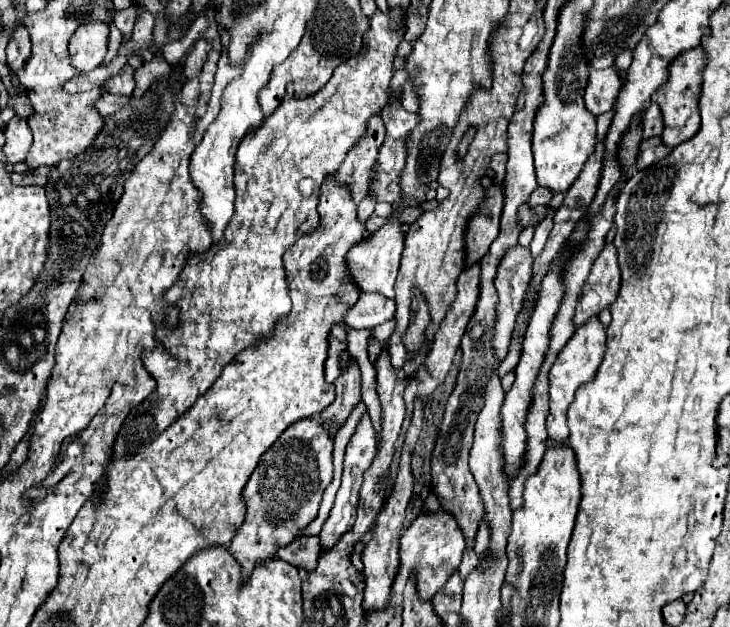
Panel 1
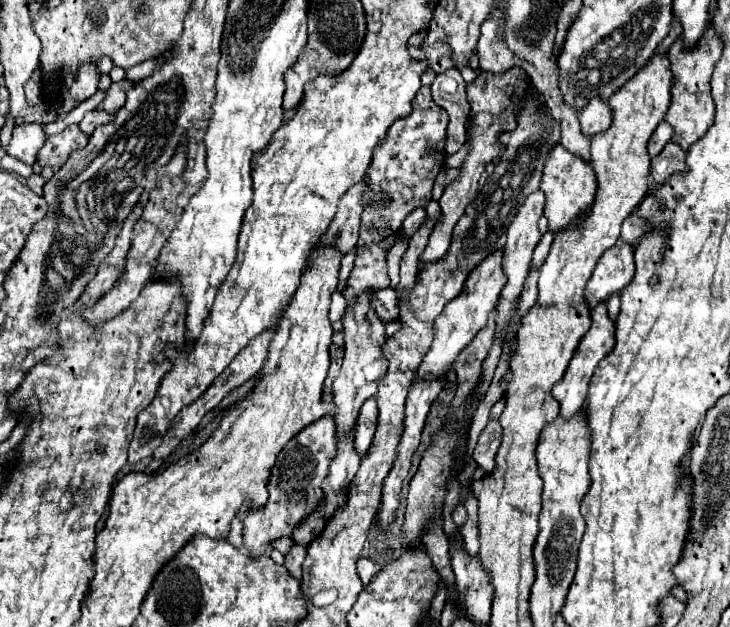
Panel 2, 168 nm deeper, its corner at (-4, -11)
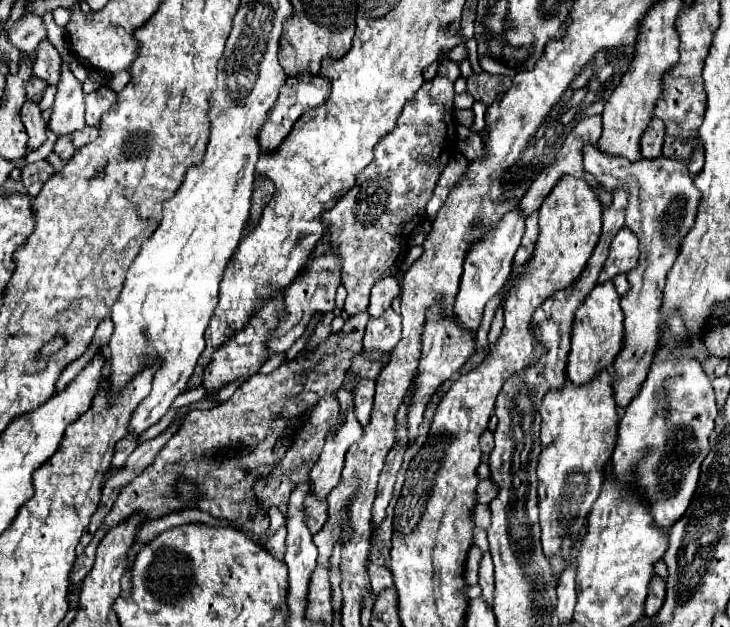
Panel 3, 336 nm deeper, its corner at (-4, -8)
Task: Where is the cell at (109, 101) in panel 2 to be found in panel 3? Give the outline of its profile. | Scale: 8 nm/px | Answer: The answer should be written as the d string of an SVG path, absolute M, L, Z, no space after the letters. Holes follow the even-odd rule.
M100 87L98 91L86 95L86 125L98 127L102 115L114 105L114 101L116 101L116 93L106 87Z

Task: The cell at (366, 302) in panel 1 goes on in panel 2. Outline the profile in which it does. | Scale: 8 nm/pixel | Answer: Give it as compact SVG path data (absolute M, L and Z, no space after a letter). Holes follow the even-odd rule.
M380 290L376 294L376 300L372 300L372 308L384 322L398 318L398 302L394 290Z

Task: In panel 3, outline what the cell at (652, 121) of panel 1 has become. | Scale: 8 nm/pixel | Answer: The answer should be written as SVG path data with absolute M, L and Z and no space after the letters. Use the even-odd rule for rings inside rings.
M654 117L640 139L642 157L646 157L646 159L660 157L662 155L662 143L664 143L664 123L658 117Z

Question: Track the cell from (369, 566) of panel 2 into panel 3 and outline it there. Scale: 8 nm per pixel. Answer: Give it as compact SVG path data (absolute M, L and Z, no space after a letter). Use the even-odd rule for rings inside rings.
M370 563L368 565L368 575L370 575L370 583L372 583L372 593L374 595L380 595L380 591L388 589L390 585L394 585L388 567L380 567L380 565Z

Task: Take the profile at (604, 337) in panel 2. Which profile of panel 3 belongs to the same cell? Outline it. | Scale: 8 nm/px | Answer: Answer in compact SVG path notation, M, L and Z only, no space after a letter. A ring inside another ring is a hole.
M612 281L596 283L596 287L588 293L582 305L576 309L574 325L572 325L572 345L568 353L568 377L576 385L584 385L596 377L596 373L604 367L610 367L618 349L622 347L624 333L624 313L620 307L620 295L614 289Z

